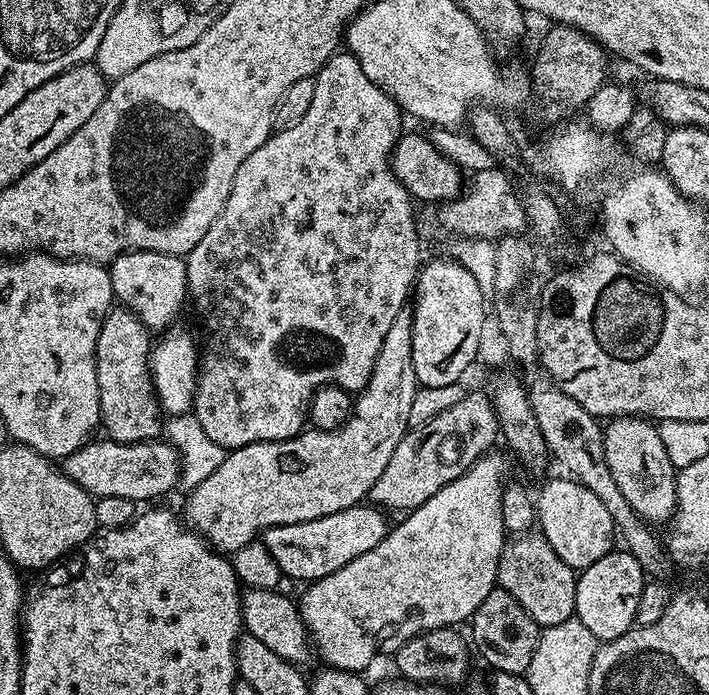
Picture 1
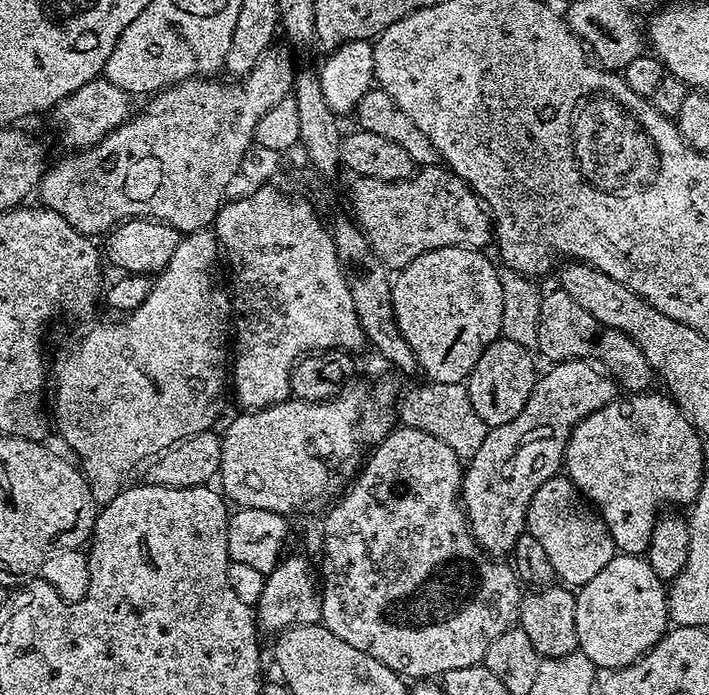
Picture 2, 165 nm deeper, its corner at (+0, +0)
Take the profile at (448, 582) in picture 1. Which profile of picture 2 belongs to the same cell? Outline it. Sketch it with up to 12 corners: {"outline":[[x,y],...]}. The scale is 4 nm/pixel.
{"outline":[[587,360],[537,379],[518,418],[489,428],[460,499],[493,558],[525,535],[572,429],[617,399]]}

